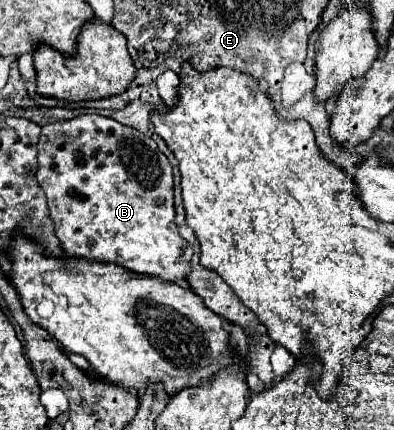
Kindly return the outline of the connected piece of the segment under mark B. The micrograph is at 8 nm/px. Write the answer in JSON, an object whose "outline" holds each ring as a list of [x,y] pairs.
{"outline":[[[95,113],[77,115],[67,121],[55,119],[43,125],[37,143],[37,181],[47,195],[55,233],[67,255],[115,263],[133,273],[157,275],[175,283],[187,277],[193,251],[175,225],[173,171],[149,135]]]}

